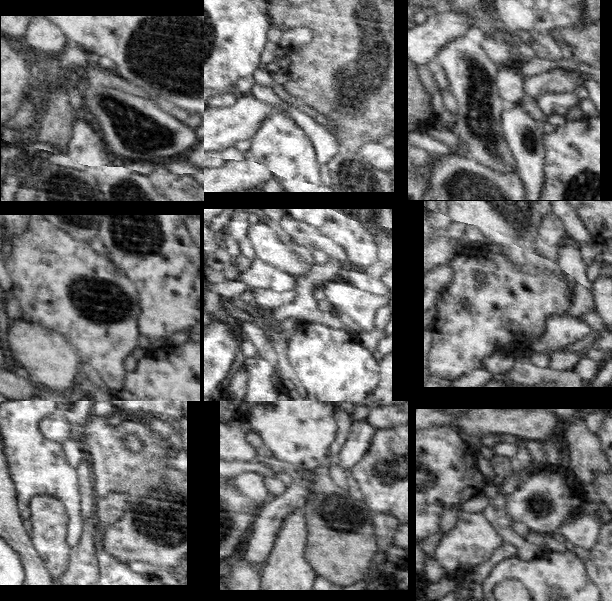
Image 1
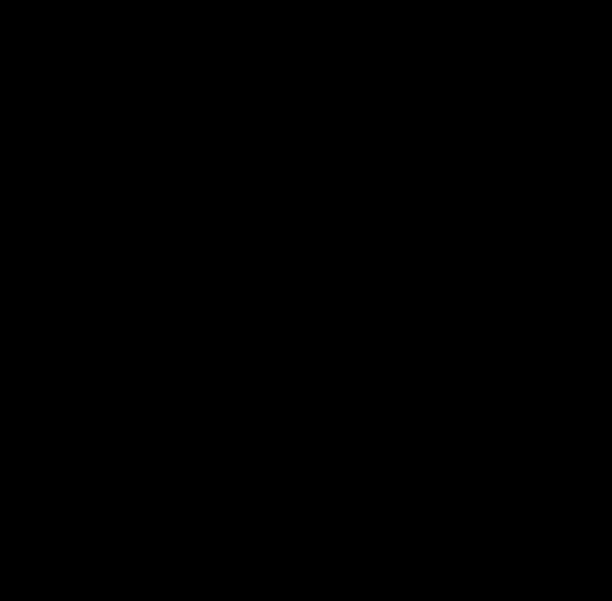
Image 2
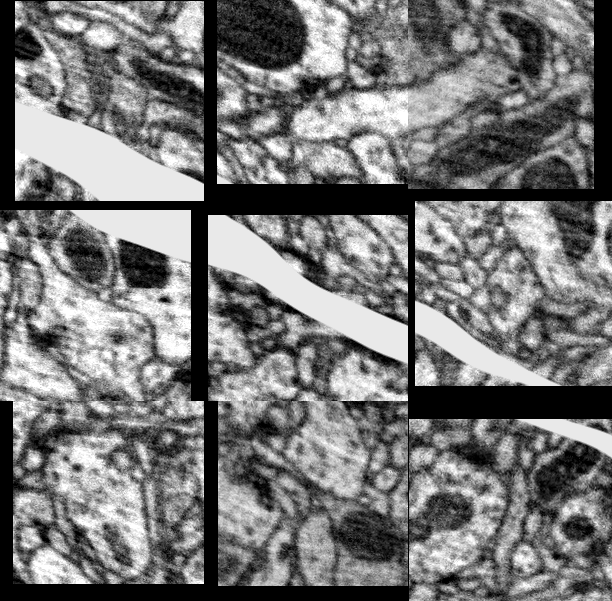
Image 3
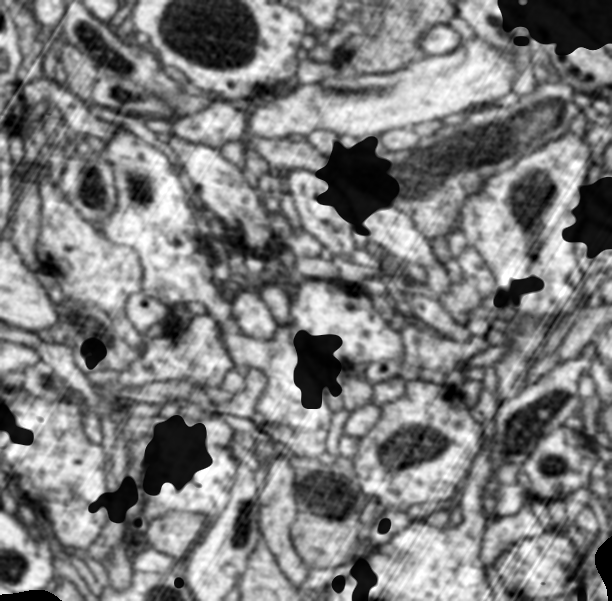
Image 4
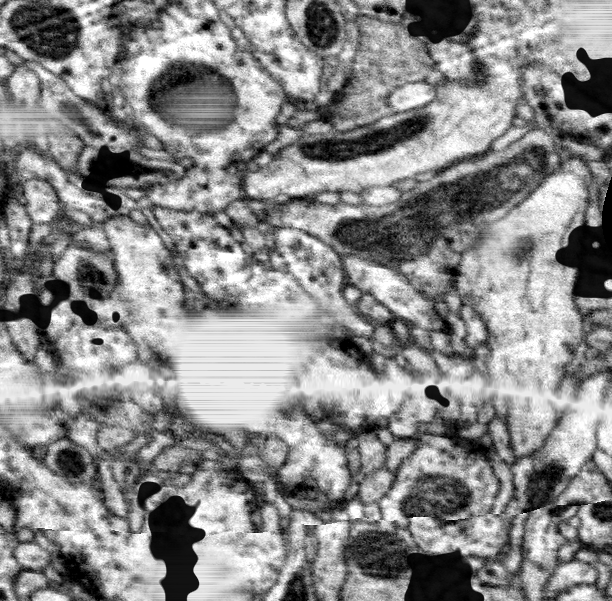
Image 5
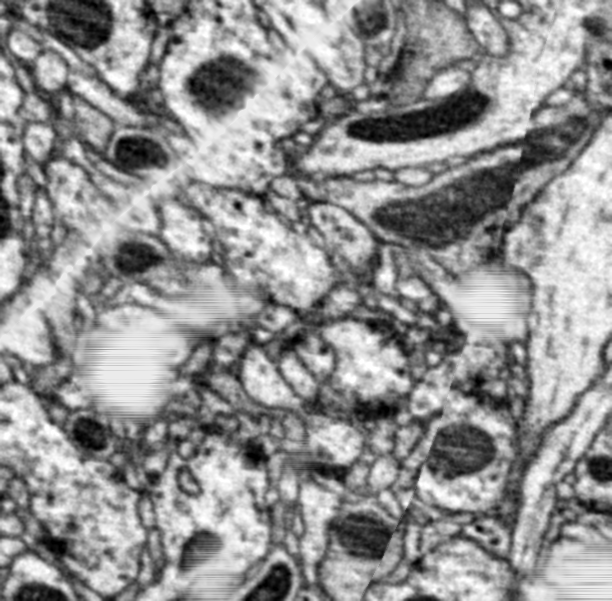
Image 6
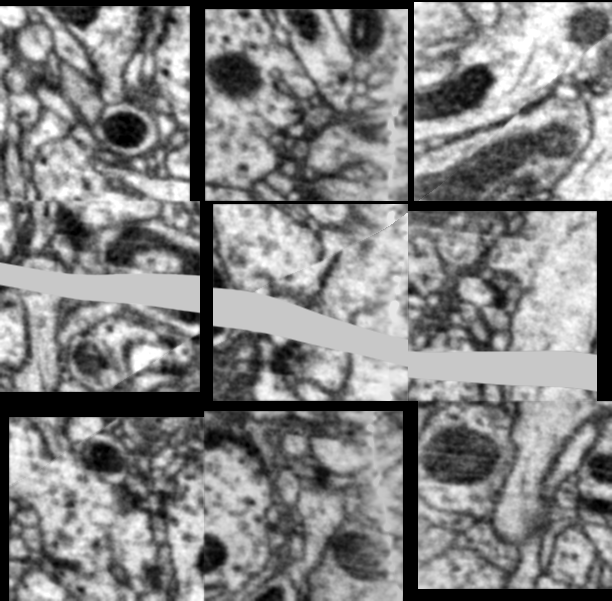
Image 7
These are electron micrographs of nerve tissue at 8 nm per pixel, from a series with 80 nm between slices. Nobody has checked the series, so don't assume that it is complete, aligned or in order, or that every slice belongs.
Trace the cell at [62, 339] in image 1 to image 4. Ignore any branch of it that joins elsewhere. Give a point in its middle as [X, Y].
[15, 297]

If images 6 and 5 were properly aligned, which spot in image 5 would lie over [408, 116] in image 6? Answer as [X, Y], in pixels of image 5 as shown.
[365, 135]

